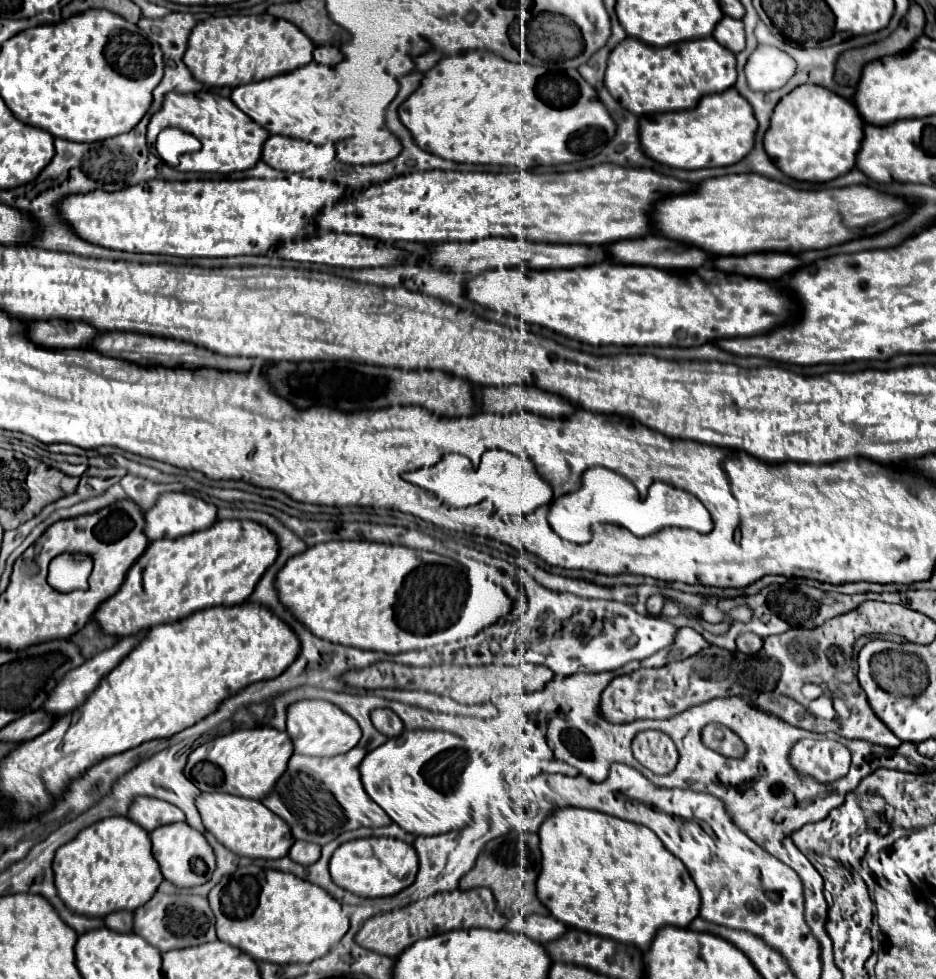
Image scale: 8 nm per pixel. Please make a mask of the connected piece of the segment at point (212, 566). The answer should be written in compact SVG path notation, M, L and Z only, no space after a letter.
M216 520L210 528L176 540L154 540L132 564L120 590L104 600L92 618L102 634L122 640L204 608L242 604L276 556L276 538L252 520Z

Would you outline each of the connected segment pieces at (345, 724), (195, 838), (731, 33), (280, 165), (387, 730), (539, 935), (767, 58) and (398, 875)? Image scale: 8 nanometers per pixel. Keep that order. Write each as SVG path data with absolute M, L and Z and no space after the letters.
M300 700L288 706L286 732L292 738L296 754L306 756L336 756L352 750L360 740L360 726L344 714L336 704L326 700Z
M174 822L174 824L158 826L154 832L150 832L150 840L152 840L154 858L160 864L160 870L166 880L170 880L172 884L176 884L180 888L198 886L198 884L204 884L210 880L210 876L216 868L216 862L214 862L214 852L210 848L210 844L206 842L204 834L200 834L186 822Z
M724 16L714 30L714 38L728 50L732 50L734 54L744 50L744 24L742 20L736 18L728 18Z
M270 136L262 148L262 160L276 170L304 172L316 160L316 146L296 138Z
M378 708L372 712L372 724L378 732L382 732L384 736L388 738L394 738L398 736L402 730L404 730L404 724L402 720L388 708Z
M516 914L508 922L506 928L510 932L526 934L528 938L532 938L538 944L552 942L552 940L560 938L560 934L564 934L564 930L568 930L560 920L556 920L552 916L542 916L542 914L528 914L528 916Z
M758 46L744 68L748 86L756 92L778 90L794 74L796 62L774 46Z
M358 838L344 842L334 850L330 874L334 884L358 896L394 896L414 882L418 874L418 856L410 844L396 838Z

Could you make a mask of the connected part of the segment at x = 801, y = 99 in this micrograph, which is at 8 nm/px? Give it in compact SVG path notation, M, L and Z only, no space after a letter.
M804 84L776 104L770 128L764 134L764 150L786 176L798 182L828 182L854 168L862 128L864 122L860 122L860 114L852 110L850 100L822 86Z

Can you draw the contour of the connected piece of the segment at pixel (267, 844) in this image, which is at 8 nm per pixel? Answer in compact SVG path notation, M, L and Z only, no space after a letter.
M200 794L196 800L196 808L202 816L204 828L228 850L232 850L238 856L250 856L250 858L282 858L288 854L294 838L290 832L290 826L272 814L260 800L248 800L242 796L230 796L230 794Z

